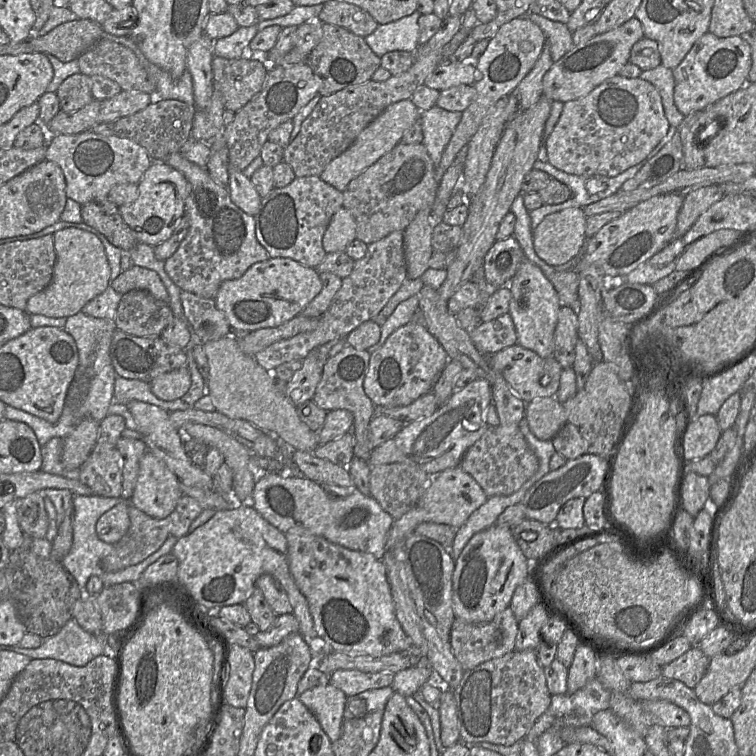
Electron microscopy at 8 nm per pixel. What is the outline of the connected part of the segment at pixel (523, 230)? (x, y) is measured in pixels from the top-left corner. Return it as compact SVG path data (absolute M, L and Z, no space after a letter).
M522 193L514 199L511 211L515 216L513 237L519 242L527 259L538 265L543 272L551 272L554 270L575 270L578 260L584 251L582 251L579 256L560 266L550 266L537 255L533 245L531 219L529 211L524 205Z

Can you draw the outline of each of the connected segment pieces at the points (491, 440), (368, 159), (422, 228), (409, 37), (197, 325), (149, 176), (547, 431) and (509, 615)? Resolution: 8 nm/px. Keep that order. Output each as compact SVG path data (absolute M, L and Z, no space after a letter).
M488 425L487 430L464 454L459 466L470 474L488 497L508 496L516 492L539 467L536 454L530 448L519 427Z
M411 99L390 105L358 135L347 150L326 166L319 177L337 190L345 191L353 179L401 142L405 131L421 118L421 114L422 111L414 105Z
M432 208L421 210L404 230L403 245L410 279L421 278L430 267L433 252L431 212Z
M415 11L397 21L378 24L376 30L364 38L366 44L378 57L391 51L414 53L419 46L418 19L421 15Z
M181 290L185 316L202 343L231 334L232 328L213 298Z
M153 161L138 182L138 197L132 203L119 207L121 217L131 228L138 243L156 247L173 233L185 213L188 182L185 176L165 161Z
M541 397L526 404L531 432L540 440L551 440L568 422L566 411L555 397Z
M510 606L488 623L473 624L455 617L450 629L450 645L462 669L468 670L514 651L517 631L518 621Z

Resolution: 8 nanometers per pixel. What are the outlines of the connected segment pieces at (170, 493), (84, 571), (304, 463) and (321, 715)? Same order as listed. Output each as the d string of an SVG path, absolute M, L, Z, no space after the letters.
M151 451L140 460L137 482L129 502L156 519L169 516L182 496L181 482Z
M73 494L73 498L71 500L71 504L74 509L74 518L72 523L72 544L68 554L64 557L61 563L76 580L81 592L81 596L87 594L86 584L92 576L99 577L104 586L137 581L149 565L157 561L161 556L172 552L172 549L178 540L175 537L169 537L158 551L151 554L137 565L127 567L124 570L117 572L105 572L101 568L101 560L111 553L114 544L106 543L99 539L96 532L96 523L101 515L114 507L116 504L120 503L122 500L124 500L122 497L113 498L101 497L97 495L81 496Z
M294 450L292 461L304 477L323 486L353 488L354 481L347 468L336 465L329 460L316 457L313 452Z
M331 683L321 684L297 696L310 710L331 742L339 739L347 696Z

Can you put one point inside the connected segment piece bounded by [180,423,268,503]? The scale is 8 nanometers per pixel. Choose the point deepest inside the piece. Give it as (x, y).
(246, 472)

